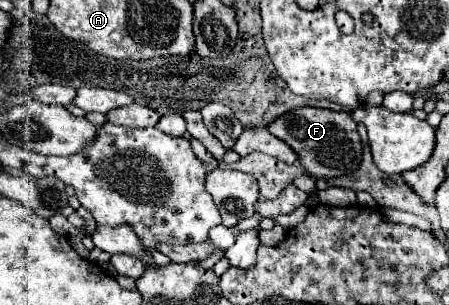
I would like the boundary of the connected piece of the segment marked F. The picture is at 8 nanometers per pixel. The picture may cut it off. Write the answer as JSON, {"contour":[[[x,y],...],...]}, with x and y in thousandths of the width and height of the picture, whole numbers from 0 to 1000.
{"contour":[[[670,351],[635,370],[599,410],[599,436],[630,456],[666,508],[666,528],[697,580],[782,574],[804,534],[808,475],[795,436],[795,403],[768,364],[733,364],[706,351]]]}

